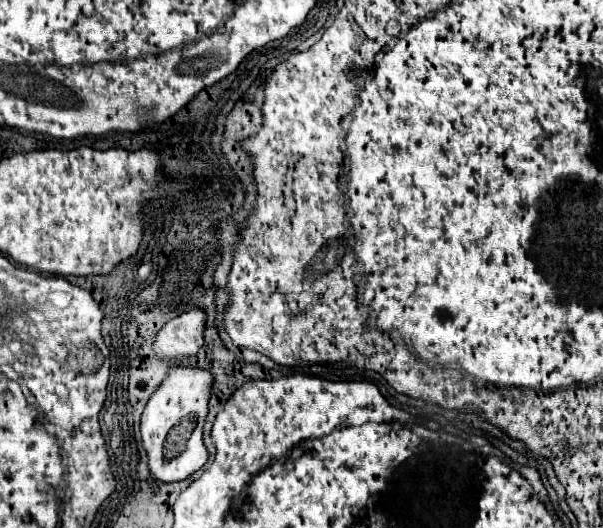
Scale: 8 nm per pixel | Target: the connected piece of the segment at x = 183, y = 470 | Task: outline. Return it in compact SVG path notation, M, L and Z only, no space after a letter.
M169 366L167 374L147 400L141 416L143 446L149 456L149 470L161 482L177 482L197 472L209 458L203 444L203 424L209 412L211 372L195 366Z

